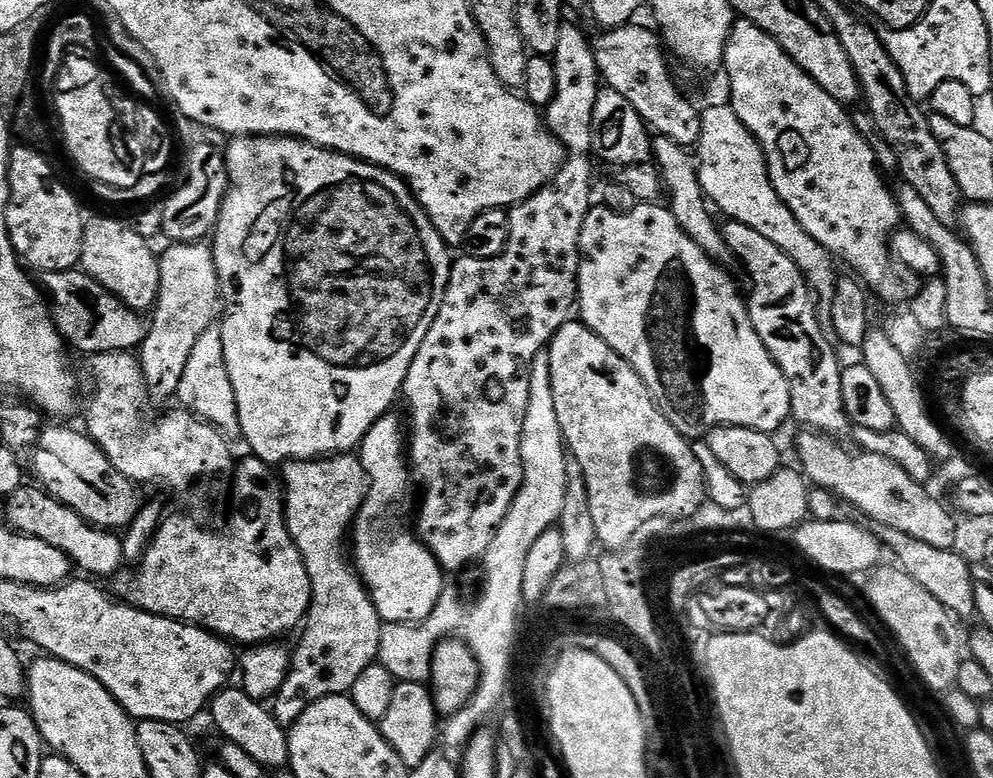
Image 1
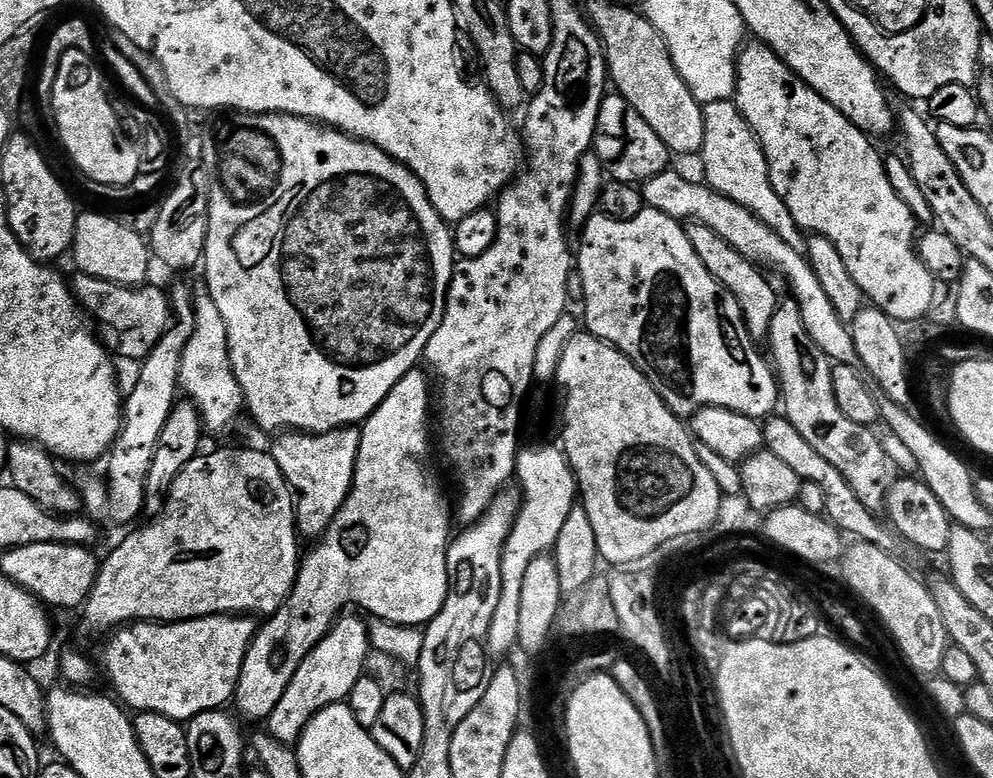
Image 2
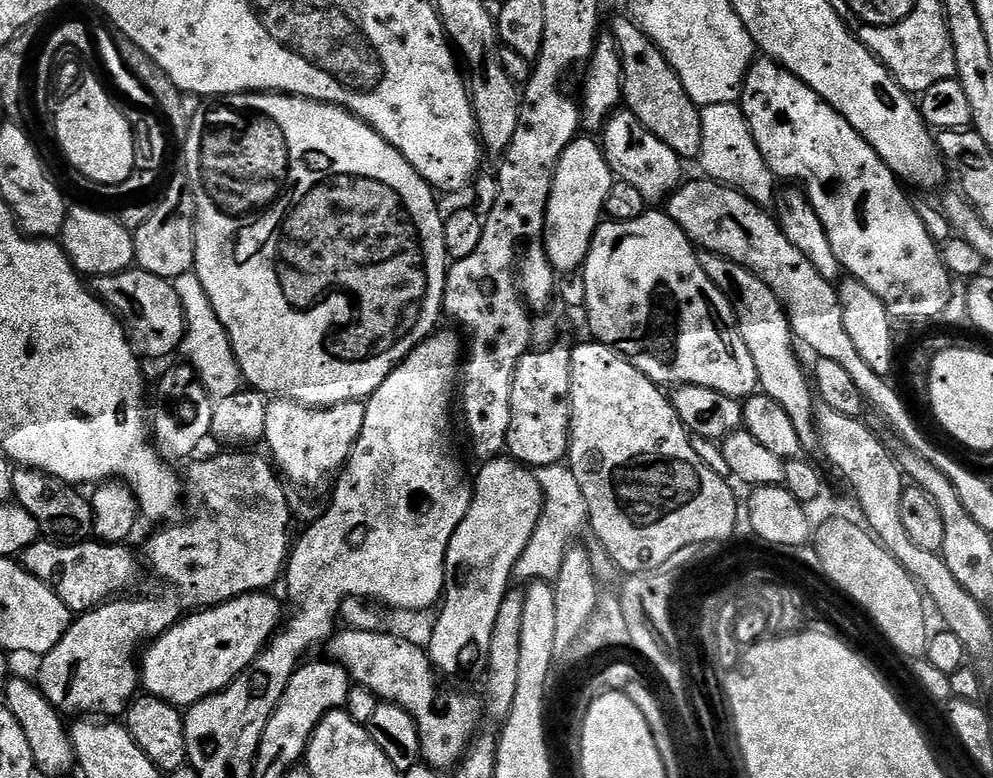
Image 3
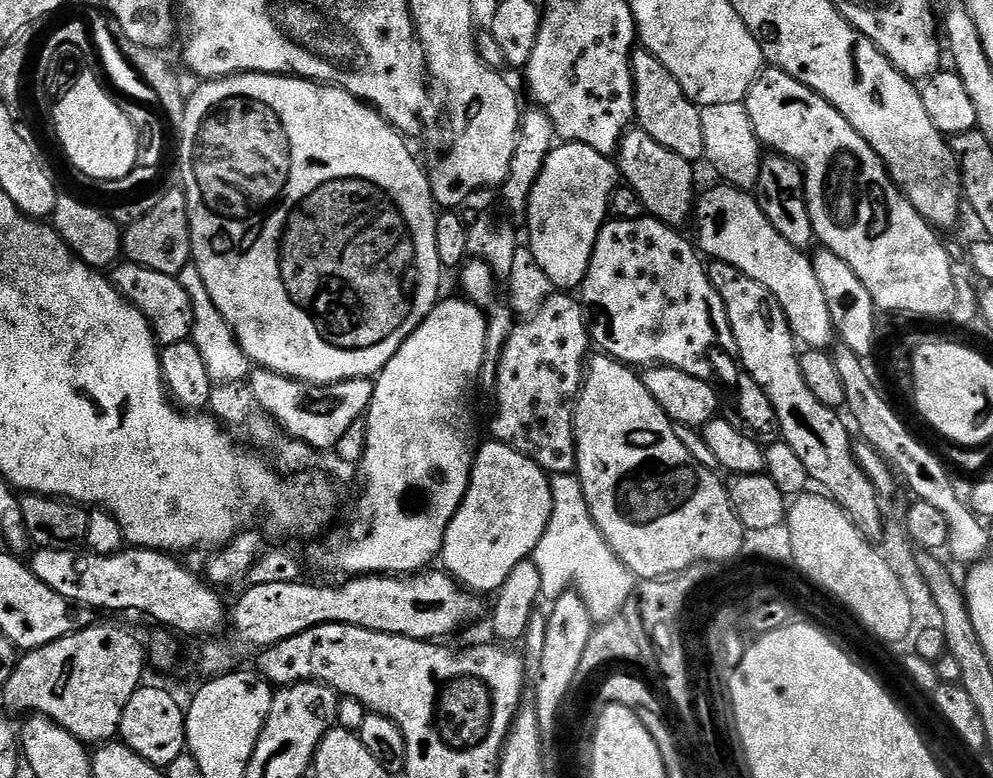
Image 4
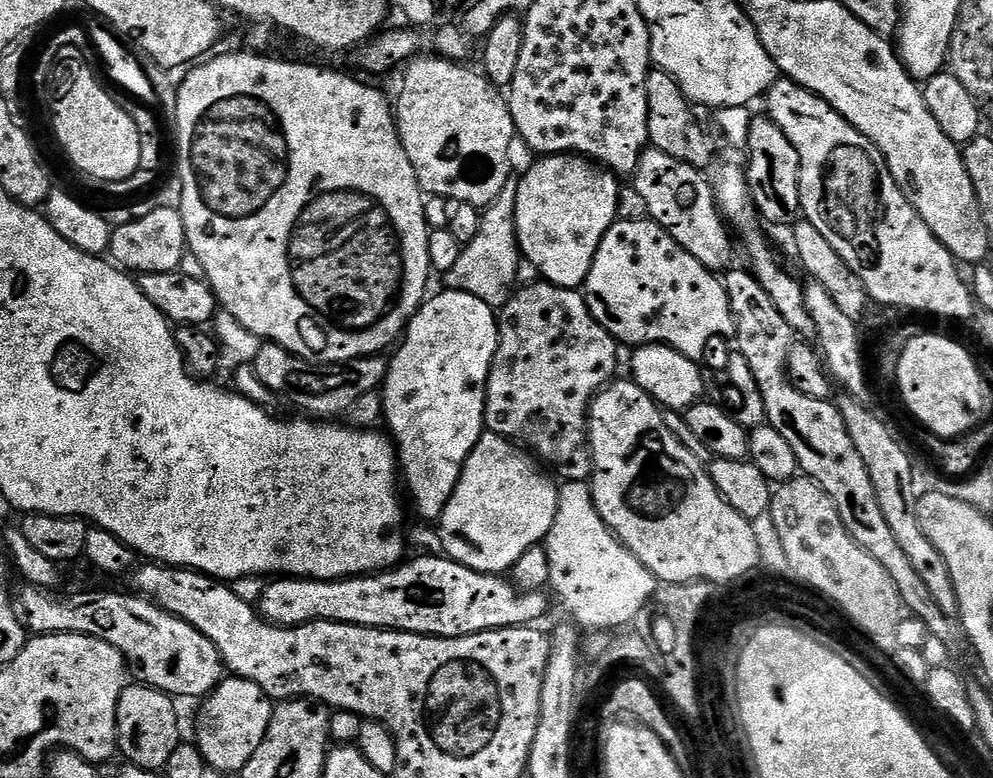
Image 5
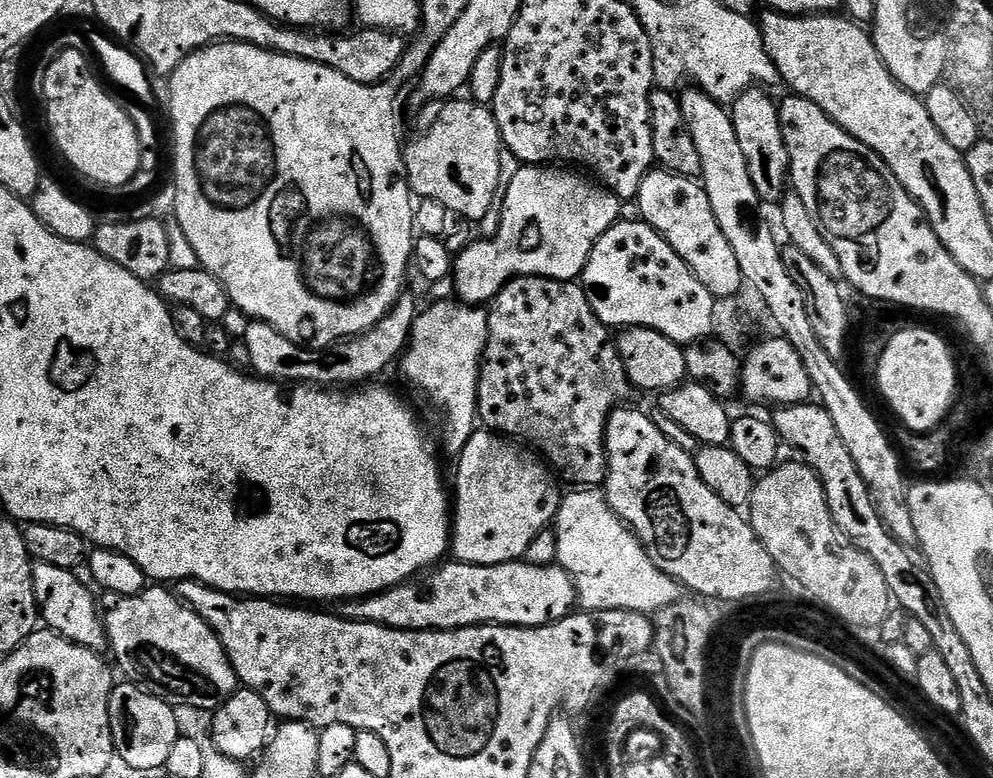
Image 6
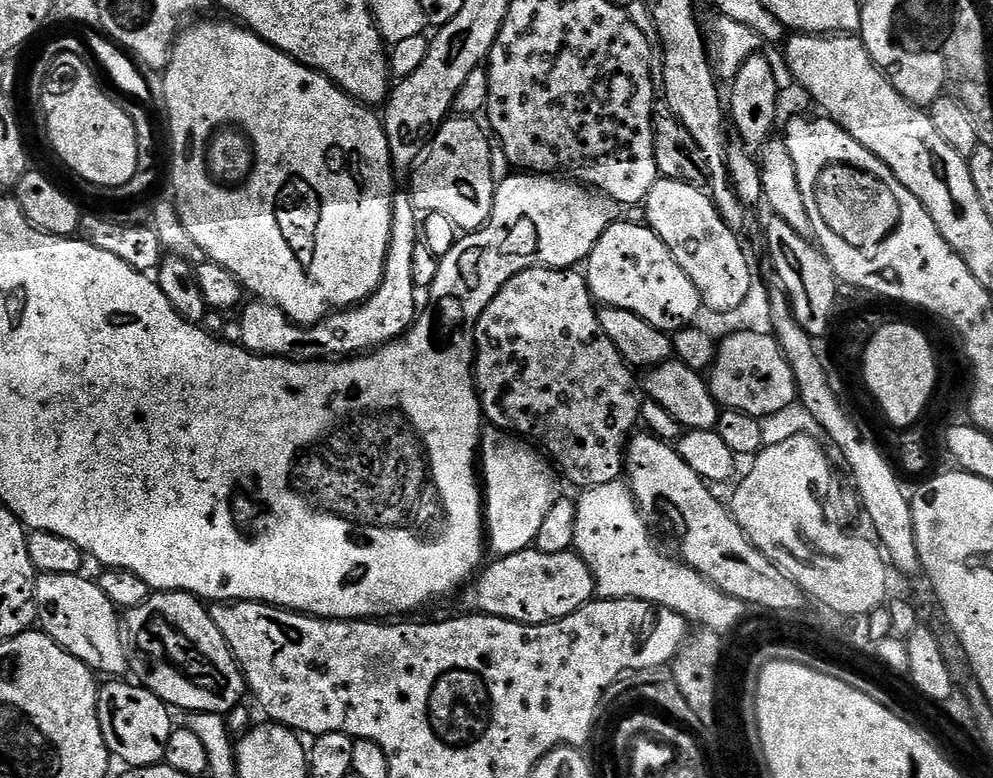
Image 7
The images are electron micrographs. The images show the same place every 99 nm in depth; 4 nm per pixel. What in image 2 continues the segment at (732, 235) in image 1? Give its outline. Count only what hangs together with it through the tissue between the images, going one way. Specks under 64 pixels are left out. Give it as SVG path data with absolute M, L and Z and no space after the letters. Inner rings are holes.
M781 299L776 306L776 313L768 326L766 345L772 351L771 363L778 377L778 388L782 393L782 412L788 421L818 450L842 478L858 494L858 502L866 506L874 514L885 511L888 491L898 479L897 468L883 450L881 437L872 428L862 426L858 422L850 422L842 410L838 410L838 402L834 399L832 382L833 361L810 338L800 317L800 306L795 299Z

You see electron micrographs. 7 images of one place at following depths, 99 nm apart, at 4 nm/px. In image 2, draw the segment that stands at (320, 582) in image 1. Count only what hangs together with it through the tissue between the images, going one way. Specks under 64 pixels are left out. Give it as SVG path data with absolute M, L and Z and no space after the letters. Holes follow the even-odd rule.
M335 428L319 434L288 430L273 440L276 441L270 447L270 455L274 462L278 462L278 470L282 470L284 480L294 497L299 535L319 538L324 535L352 489L360 445L360 428ZM341 615L322 640L310 650L310 654L306 654L302 666L298 666L294 678L290 678L286 694L278 698L278 706L274 706L269 714L266 731L279 744L295 745L310 718L314 718L314 714L326 706L345 703L350 690L354 690L354 682L365 675L364 663L368 660L368 652L370 653L368 626L363 619L359 620L359 615L348 615Z

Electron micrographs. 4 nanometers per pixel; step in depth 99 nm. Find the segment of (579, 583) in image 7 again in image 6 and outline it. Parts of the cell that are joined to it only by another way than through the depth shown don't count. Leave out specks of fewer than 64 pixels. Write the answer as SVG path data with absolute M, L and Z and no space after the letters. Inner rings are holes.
M512 560L509 564L461 564L459 562L441 563L431 570L400 584L397 588L388 588L385 592L378 592L375 596L366 596L359 600L350 600L343 605L343 619L361 620L367 624L384 624L387 628L401 628L407 632L452 632L456 628L474 628L478 624L502 624L510 628L541 628L547 624L558 622L562 618L573 615L577 607L576 587L565 568L559 566L546 567L544 565L532 565L520 560Z

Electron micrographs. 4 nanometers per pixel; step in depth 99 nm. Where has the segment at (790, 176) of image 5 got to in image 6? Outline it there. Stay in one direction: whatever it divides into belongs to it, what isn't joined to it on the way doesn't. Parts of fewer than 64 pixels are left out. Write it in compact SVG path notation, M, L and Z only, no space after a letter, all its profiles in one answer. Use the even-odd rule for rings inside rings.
M761 87L750 88L743 92L730 108L735 134L745 154L751 181L763 203L777 205L781 203L788 190L791 160L782 138L779 105L772 100Z

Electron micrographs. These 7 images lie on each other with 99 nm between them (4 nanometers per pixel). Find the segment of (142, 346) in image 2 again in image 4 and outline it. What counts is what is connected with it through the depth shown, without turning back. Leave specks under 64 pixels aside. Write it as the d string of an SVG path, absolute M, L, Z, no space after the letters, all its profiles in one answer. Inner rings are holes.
M120 262L111 269L110 279L112 285L124 295L124 298L148 319L152 332L156 335L157 345L182 342L191 337L194 310L190 302L190 294L182 290L177 277L162 274L158 270L150 270L146 266L138 266L131 262Z

